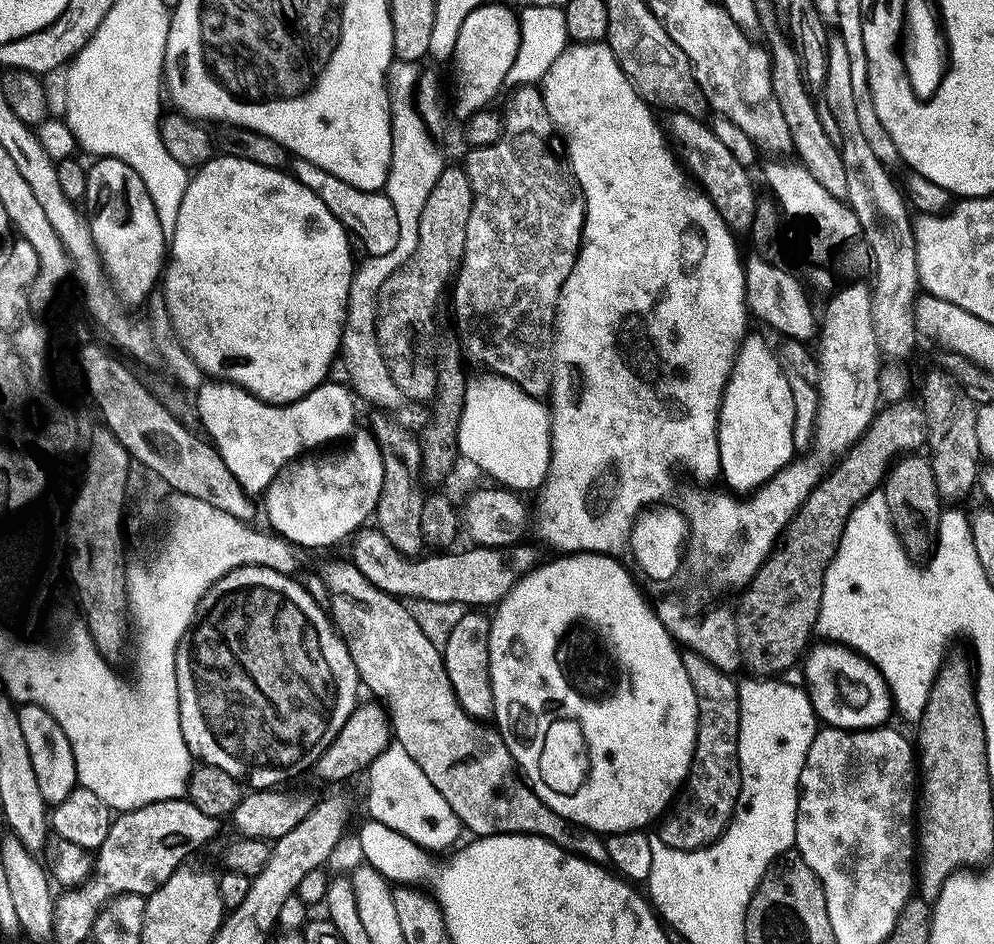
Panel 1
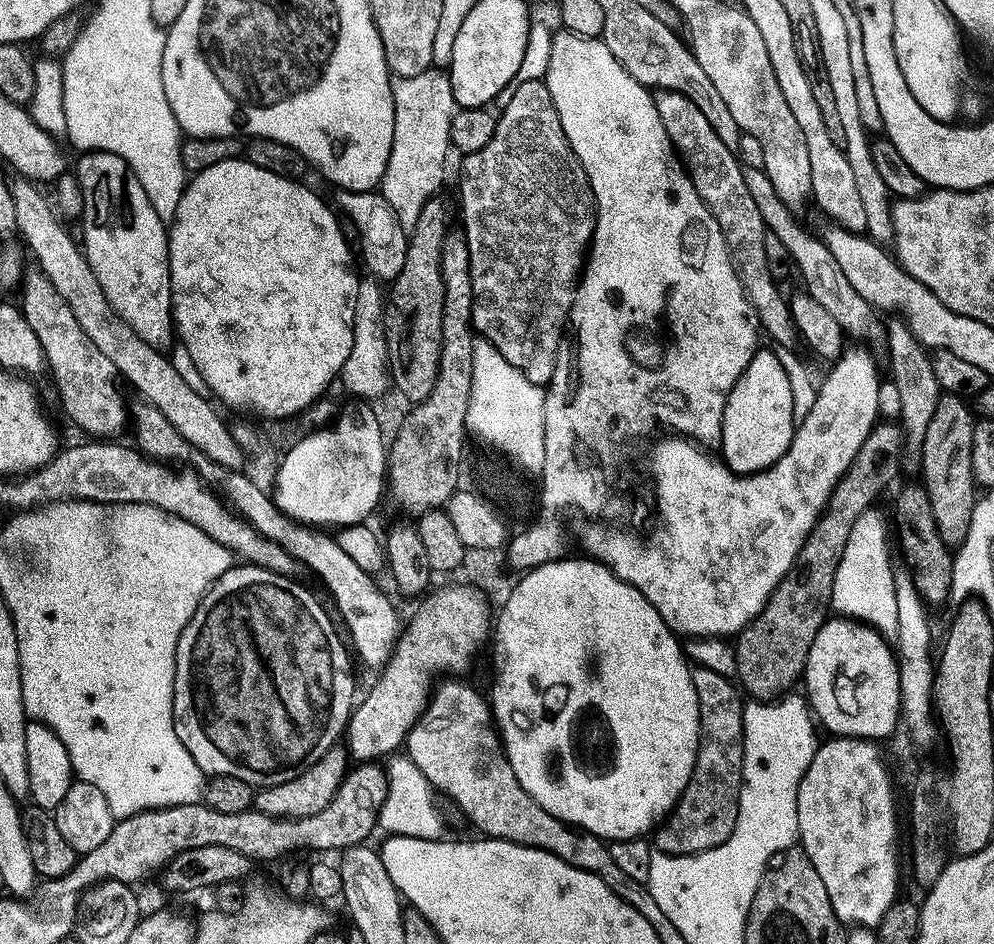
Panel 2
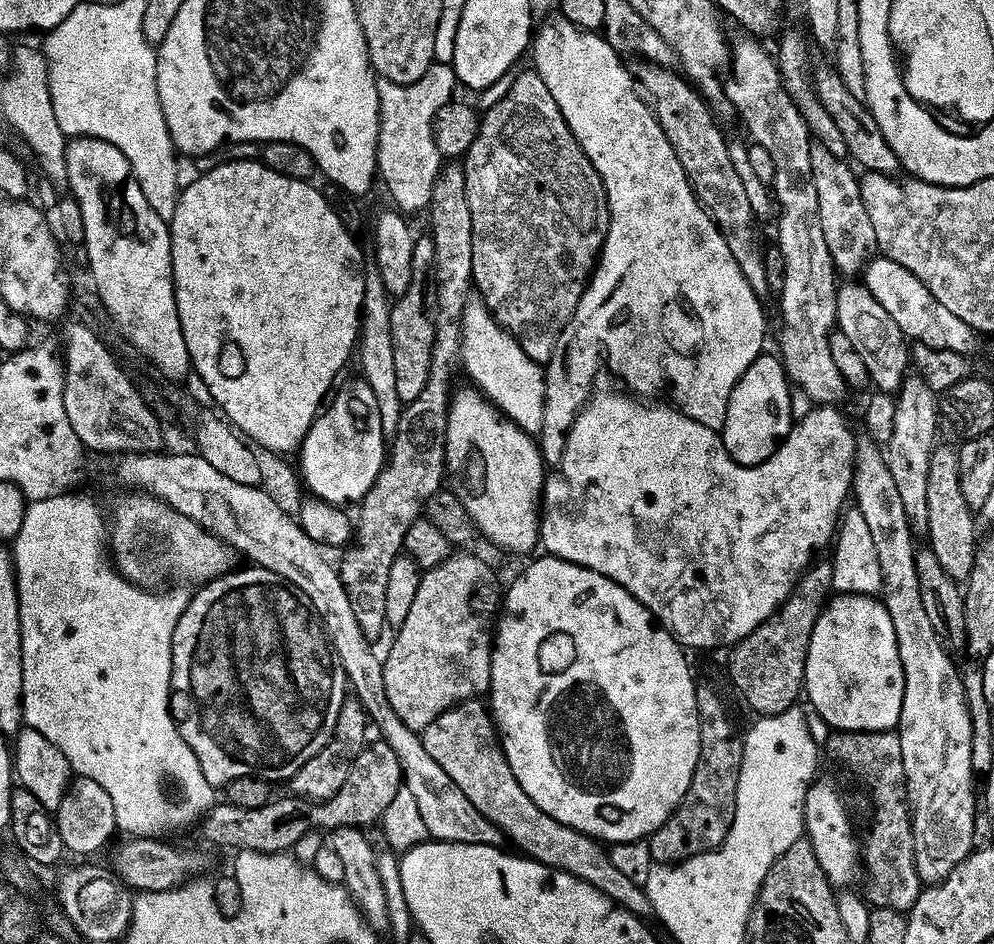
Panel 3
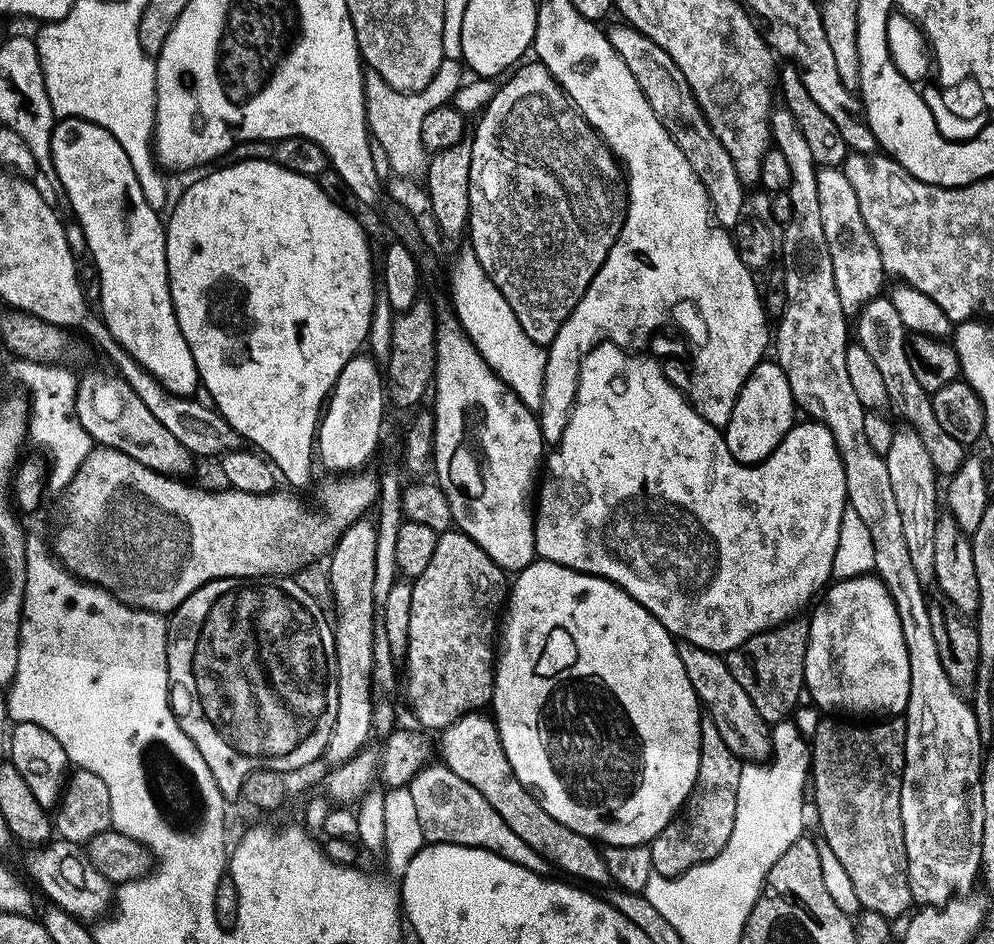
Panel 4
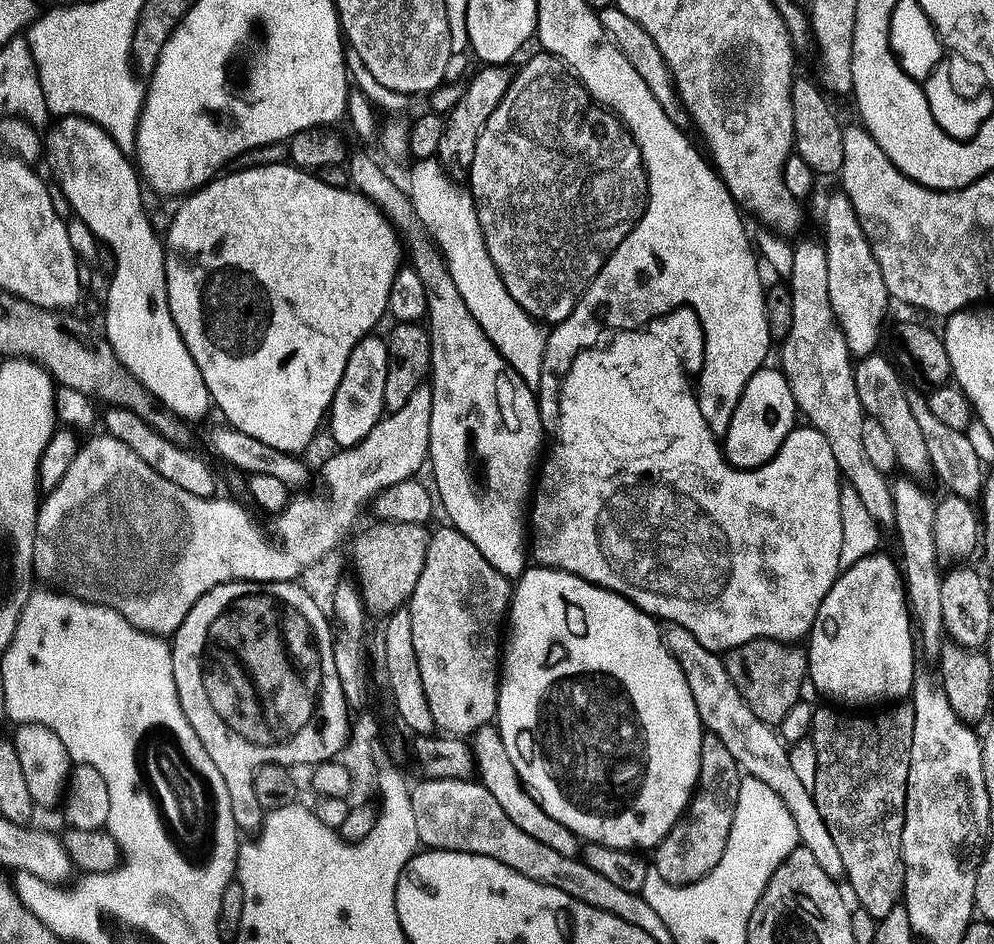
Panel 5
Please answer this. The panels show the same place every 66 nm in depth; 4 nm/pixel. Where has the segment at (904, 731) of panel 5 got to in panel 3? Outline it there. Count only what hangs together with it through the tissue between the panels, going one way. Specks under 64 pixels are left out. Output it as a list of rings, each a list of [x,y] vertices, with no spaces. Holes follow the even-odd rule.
[[[899,731],[895,732],[836,732],[829,738],[826,752],[833,756],[840,764],[845,764],[852,772],[857,772],[862,779],[868,783],[868,788],[872,791],[872,804],[876,807],[876,813],[872,816],[872,829],[868,832],[868,841],[865,839],[862,844],[862,864],[866,869],[866,880],[868,876],[868,894],[866,900],[869,905],[877,908],[889,908],[890,910],[898,910],[905,914],[911,912],[912,908],[918,902],[922,891],[922,881],[918,870],[916,869],[916,859],[914,858],[914,834],[912,833],[912,811],[908,809],[908,787],[906,786],[906,766],[902,762],[902,742],[900,741]]]

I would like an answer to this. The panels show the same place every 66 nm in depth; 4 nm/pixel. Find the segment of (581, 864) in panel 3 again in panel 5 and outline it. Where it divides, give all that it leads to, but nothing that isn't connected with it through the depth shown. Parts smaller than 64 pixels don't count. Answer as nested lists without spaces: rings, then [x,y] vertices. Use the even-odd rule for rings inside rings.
[[[499,727],[481,728],[479,732],[475,733],[470,747],[476,761],[479,783],[483,784],[486,790],[490,790],[490,794],[494,794],[498,806],[502,806],[502,810],[506,810],[506,814],[510,817],[510,822],[514,822],[514,826],[519,826],[523,832],[530,834],[530,838],[534,838],[537,842],[550,846],[550,850],[558,850],[558,854],[575,857],[581,855],[582,841],[580,837],[574,835],[570,830],[566,830],[566,826],[562,826],[562,822],[554,822],[554,818],[550,818],[550,814],[546,814],[546,810],[539,800],[528,791],[518,770],[514,770],[514,762],[510,762],[510,754],[506,754],[506,742],[502,742]]]

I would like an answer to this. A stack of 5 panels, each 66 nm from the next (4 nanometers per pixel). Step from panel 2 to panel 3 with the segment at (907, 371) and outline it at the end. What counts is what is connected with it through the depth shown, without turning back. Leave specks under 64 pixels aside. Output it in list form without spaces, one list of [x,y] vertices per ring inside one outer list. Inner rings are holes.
[[[912,374],[899,390],[894,414],[894,438],[886,445],[884,457],[890,466],[890,475],[898,486],[902,507],[912,527],[912,535],[924,538],[930,526],[930,458],[936,447],[936,427],[942,424],[938,393],[926,383],[923,376]]]

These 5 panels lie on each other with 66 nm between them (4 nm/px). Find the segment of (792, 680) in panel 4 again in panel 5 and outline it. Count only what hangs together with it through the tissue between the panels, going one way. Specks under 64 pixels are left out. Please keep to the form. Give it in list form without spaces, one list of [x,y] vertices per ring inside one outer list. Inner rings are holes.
[[[755,640],[727,653],[724,665],[730,678],[734,678],[734,686],[738,686],[750,710],[754,710],[754,714],[767,724],[781,725],[790,714],[790,710],[794,710],[794,706],[805,695],[804,684],[806,688],[806,681],[809,679],[808,654],[803,647],[795,643],[783,644],[781,640]]]

